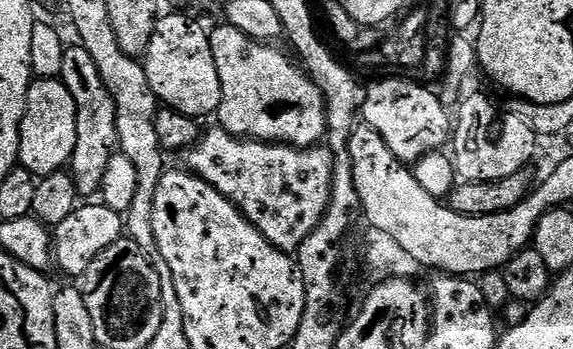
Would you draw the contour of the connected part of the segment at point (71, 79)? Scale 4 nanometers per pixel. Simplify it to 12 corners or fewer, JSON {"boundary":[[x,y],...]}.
{"boundary":[[66,46],[59,78],[77,110],[67,167],[100,192],[118,150],[115,101],[91,53]]}

